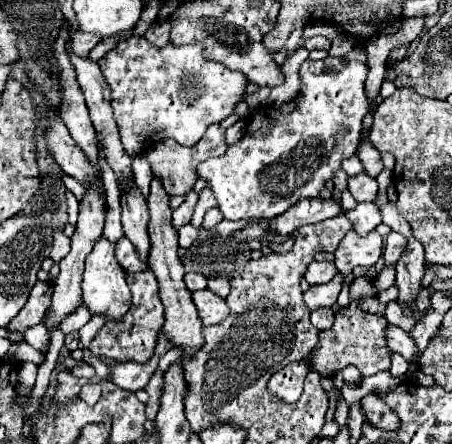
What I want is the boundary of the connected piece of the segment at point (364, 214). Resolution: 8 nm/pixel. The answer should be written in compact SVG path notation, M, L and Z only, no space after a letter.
M368 202L368 204L358 204L354 210L348 210L344 212L348 216L348 220L352 222L352 228L360 234L360 236L366 236L370 230L374 230L380 222L382 222L382 216L380 216L380 210L374 202Z

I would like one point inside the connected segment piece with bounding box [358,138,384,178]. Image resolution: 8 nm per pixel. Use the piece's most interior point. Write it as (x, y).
(367, 153)

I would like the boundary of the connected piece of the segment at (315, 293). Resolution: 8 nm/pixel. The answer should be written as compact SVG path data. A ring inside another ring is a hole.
M338 274L334 280L326 282L324 286L310 286L306 292L304 292L304 302L308 306L310 312L314 312L316 308L324 308L324 306L334 306L336 304L336 298L340 294L340 288L342 288L342 274Z

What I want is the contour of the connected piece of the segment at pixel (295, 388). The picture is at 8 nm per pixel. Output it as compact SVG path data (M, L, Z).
M290 362L280 372L272 374L272 378L268 380L268 394L284 402L296 402L304 386L306 372L308 366L304 362Z

